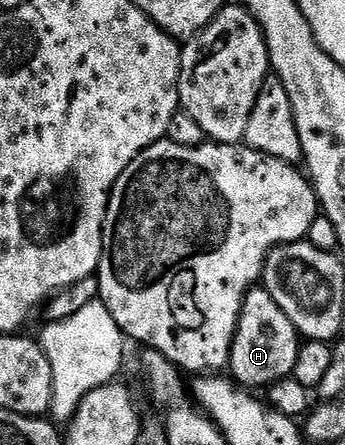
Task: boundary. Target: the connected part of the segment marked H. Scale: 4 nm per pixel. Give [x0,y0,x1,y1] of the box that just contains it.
[228,288,302,390]

